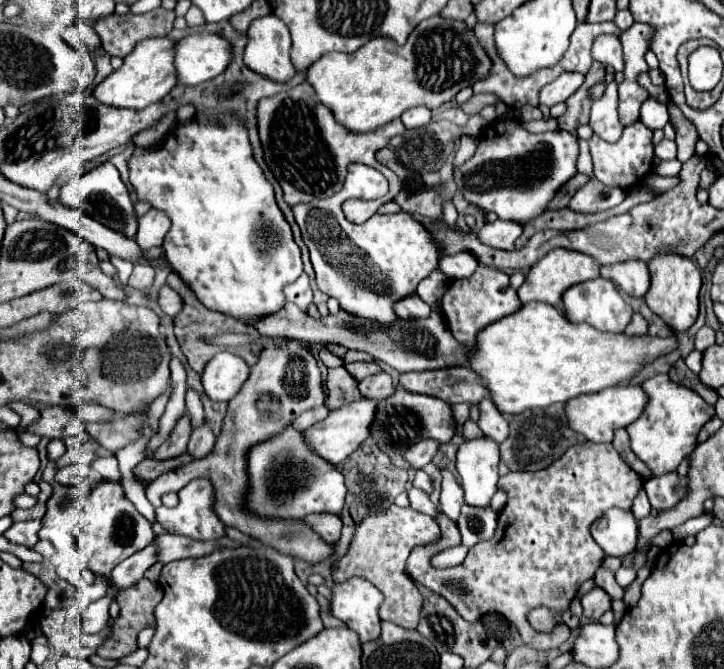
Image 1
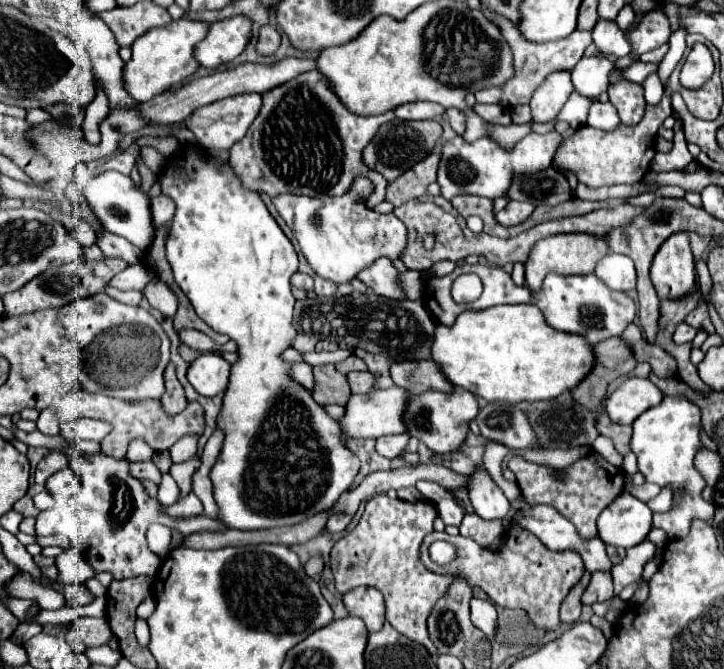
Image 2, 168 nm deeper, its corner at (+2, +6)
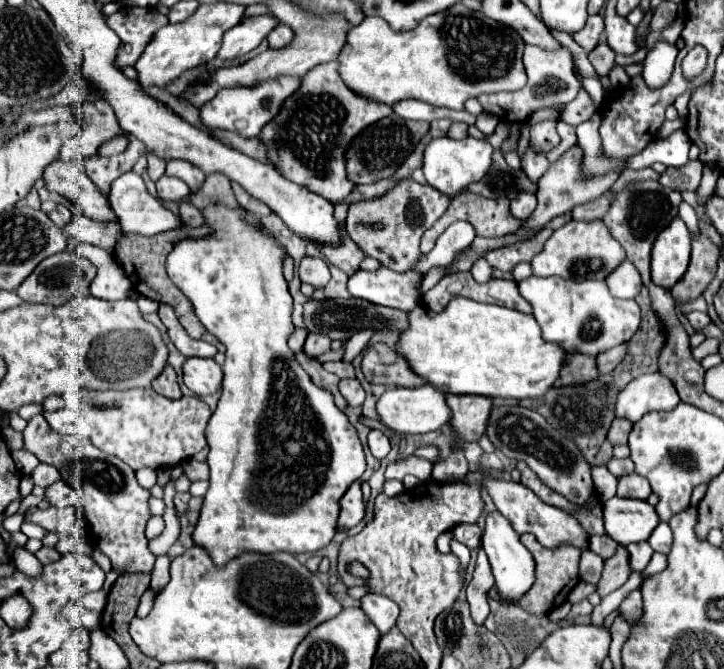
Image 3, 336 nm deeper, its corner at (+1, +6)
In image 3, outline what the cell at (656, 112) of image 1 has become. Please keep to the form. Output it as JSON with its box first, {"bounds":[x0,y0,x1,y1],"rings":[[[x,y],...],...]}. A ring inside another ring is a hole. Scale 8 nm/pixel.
{"bounds":[643,42,677,88],"rings":[[[657,42],[655,48],[645,58],[643,80],[649,88],[661,88],[673,74],[673,64],[677,58],[677,46],[667,42]]]}

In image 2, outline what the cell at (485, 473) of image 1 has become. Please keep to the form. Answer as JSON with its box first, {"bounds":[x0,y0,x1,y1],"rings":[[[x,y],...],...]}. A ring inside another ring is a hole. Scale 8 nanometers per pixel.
{"bounds":[468,470,510,520],"rings":[[[476,470],[468,482],[470,502],[474,512],[484,520],[502,520],[508,514],[510,502],[504,492],[494,484],[486,470]]]}

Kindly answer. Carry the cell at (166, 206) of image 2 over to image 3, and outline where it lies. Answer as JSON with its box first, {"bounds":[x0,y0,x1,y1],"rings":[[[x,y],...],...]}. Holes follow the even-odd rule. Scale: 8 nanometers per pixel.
{"bounds":[157,176,189,200],"rings":[[[161,176],[157,182],[157,194],[163,200],[181,200],[189,194],[189,186],[179,180],[179,178],[171,178],[171,176]]]}

